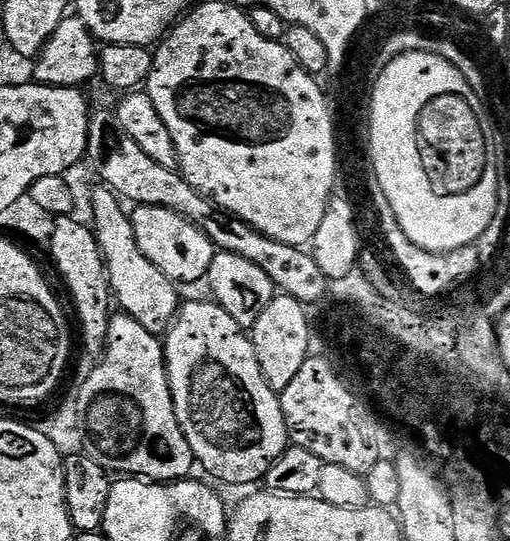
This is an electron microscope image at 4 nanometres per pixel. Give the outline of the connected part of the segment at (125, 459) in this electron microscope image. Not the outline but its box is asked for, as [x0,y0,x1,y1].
[75,312,195,483]

